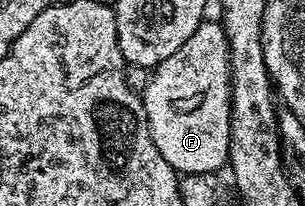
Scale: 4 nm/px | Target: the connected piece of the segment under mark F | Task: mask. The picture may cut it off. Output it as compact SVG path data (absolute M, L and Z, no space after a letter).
M204 22L176 54L164 58L149 76L150 81L146 89L141 89L140 95L152 142L156 142L156 150L160 150L164 162L168 162L175 172L191 176L214 174L217 168L225 169L230 158L230 55L228 38L221 23Z

